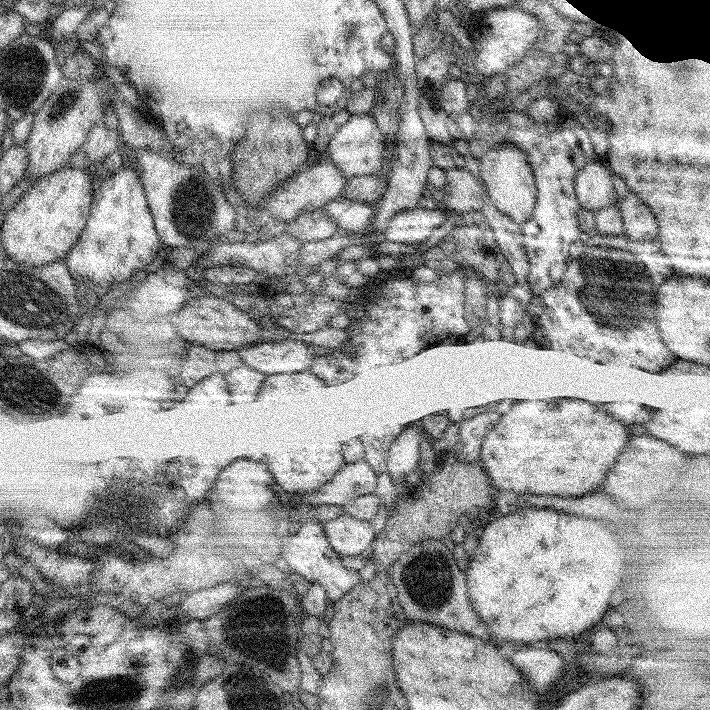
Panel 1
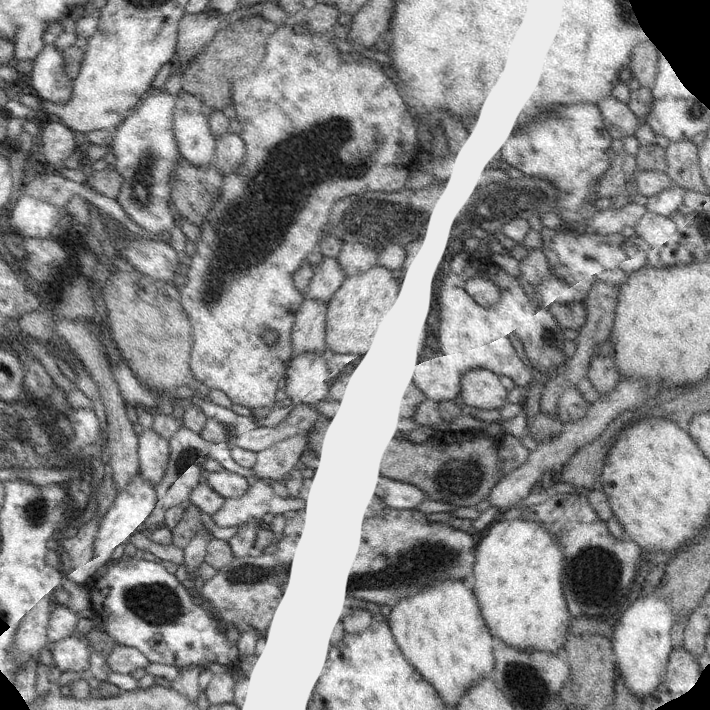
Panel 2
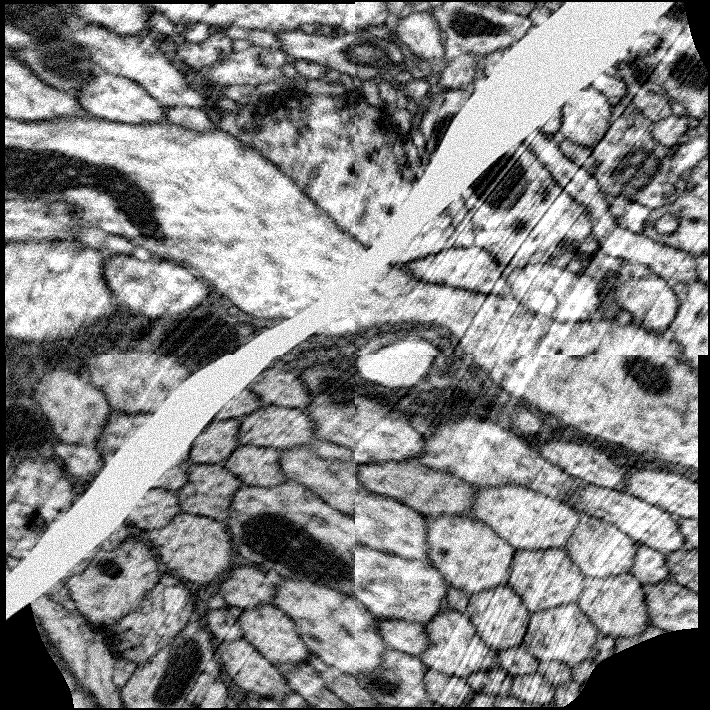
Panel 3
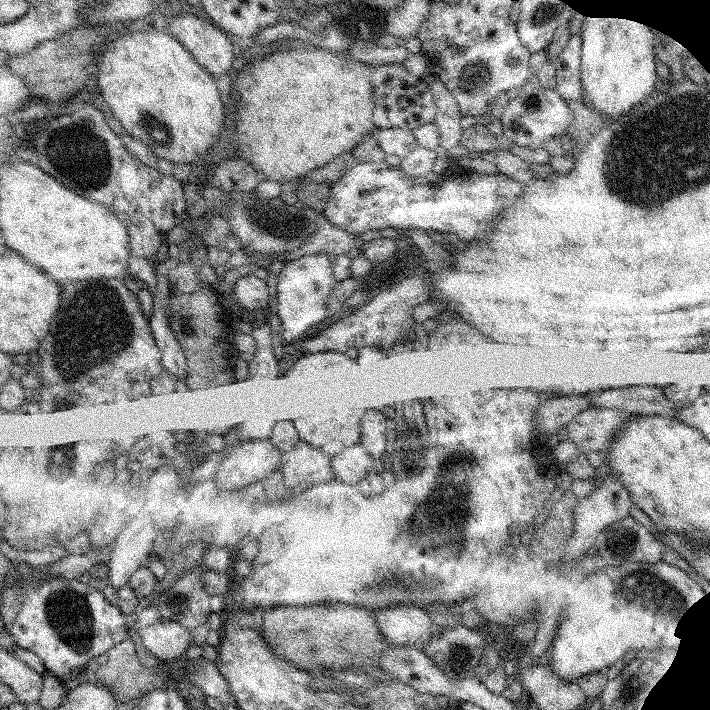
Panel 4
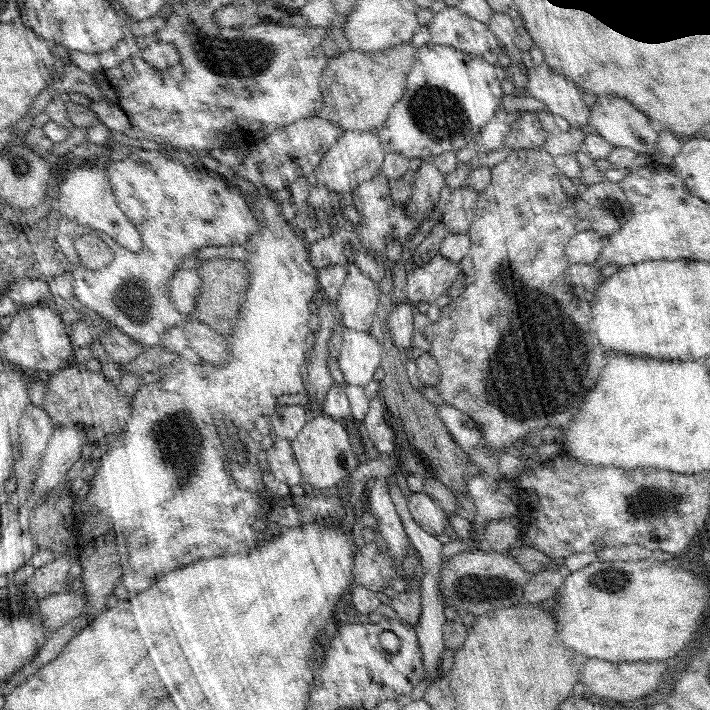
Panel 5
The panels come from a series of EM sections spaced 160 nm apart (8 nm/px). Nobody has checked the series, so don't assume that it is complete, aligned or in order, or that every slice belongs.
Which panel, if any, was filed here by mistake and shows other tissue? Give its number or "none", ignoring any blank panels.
3

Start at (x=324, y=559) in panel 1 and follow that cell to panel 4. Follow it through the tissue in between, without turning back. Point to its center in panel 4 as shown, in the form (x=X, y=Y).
(x=305, y=283)

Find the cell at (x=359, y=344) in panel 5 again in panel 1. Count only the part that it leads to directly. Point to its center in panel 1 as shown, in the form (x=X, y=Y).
(x=272, y=358)

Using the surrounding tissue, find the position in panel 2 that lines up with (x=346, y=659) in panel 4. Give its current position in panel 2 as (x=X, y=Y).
(x=133, y=297)

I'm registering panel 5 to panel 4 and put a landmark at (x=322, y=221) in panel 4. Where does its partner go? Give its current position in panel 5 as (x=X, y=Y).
(x=414, y=616)

